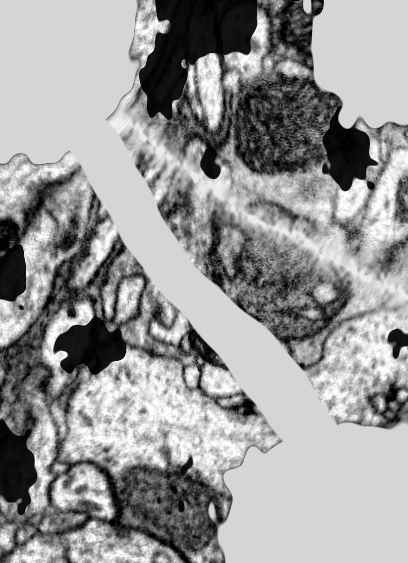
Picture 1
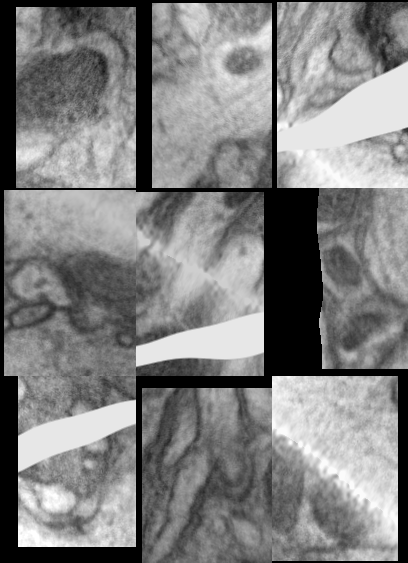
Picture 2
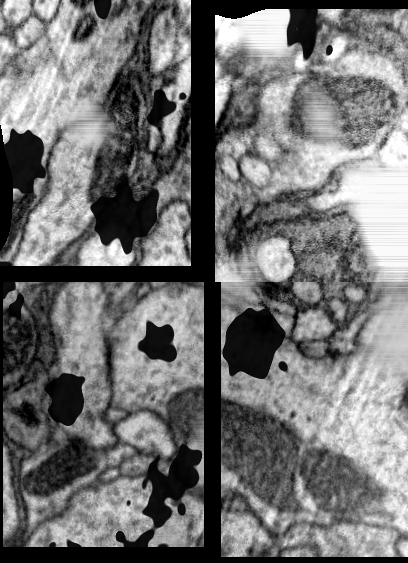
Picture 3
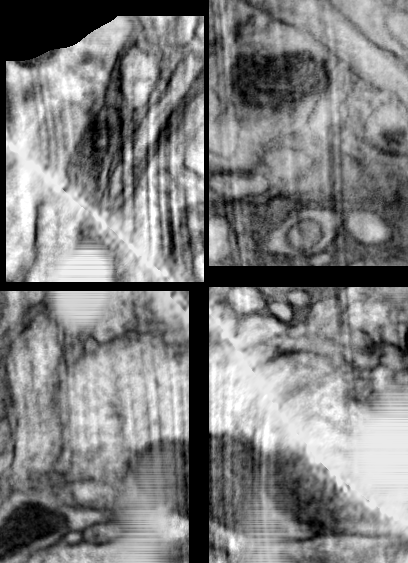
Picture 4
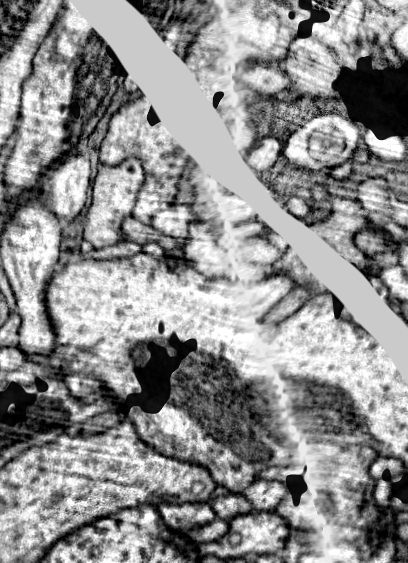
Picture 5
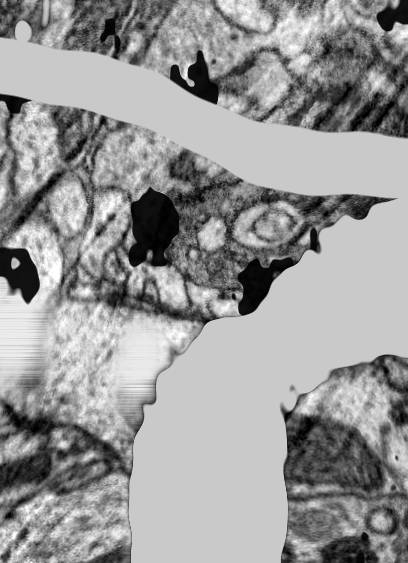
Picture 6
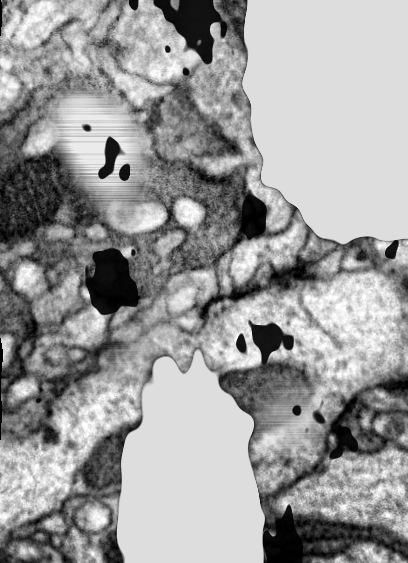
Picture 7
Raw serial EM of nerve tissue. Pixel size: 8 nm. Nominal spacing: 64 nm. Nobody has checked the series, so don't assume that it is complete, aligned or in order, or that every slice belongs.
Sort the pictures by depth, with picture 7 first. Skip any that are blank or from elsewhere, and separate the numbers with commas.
7, 6, 5, 4, 3, 2, 1

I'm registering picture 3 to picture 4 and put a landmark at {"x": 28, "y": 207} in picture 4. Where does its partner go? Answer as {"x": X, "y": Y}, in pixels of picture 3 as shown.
{"x": 46, "y": 129}

